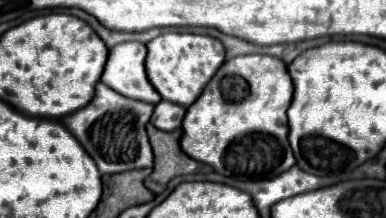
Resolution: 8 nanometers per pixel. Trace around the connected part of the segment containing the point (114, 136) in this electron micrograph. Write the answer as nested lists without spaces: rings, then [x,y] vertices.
[[[99,82],[95,88],[93,100],[81,110],[61,118],[61,122],[83,144],[83,148],[95,160],[101,174],[119,174],[135,168],[153,166],[153,152],[145,132],[151,112],[153,112],[151,104],[125,98],[115,90],[111,90],[109,86],[105,86],[103,82]]]

